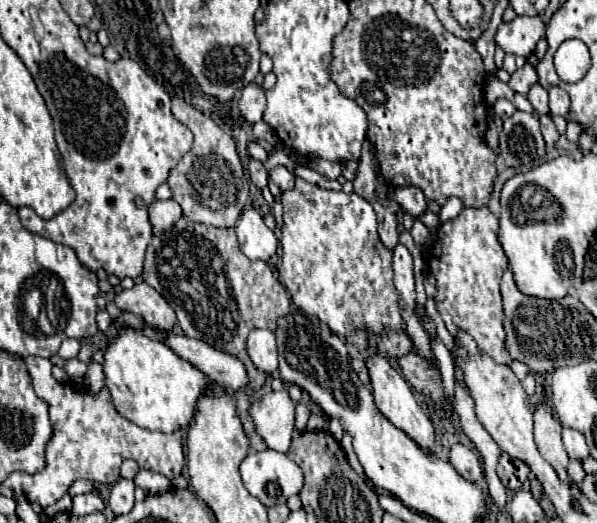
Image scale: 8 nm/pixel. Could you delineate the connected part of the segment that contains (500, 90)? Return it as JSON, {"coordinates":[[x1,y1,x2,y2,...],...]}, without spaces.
{"coordinates":[[497,78,491,80,491,82,487,82,487,86,485,86,485,98,487,98,489,104,495,104,497,98,513,100,513,96,515,96,515,92,507,84,503,84,501,80,497,80]]}

